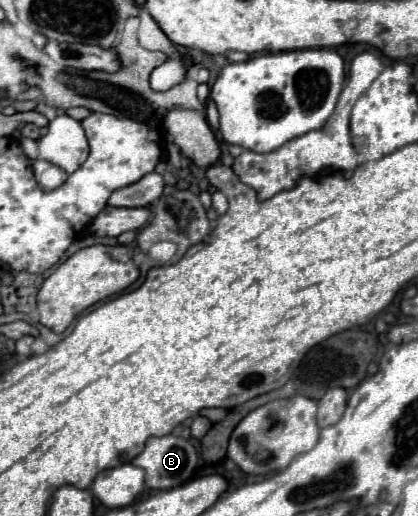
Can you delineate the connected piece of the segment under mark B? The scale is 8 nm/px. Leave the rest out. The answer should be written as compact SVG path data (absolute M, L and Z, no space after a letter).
M150 437L132 465L140 465L140 469L144 469L146 487L162 491L178 487L194 477L198 453L192 441L184 437Z

